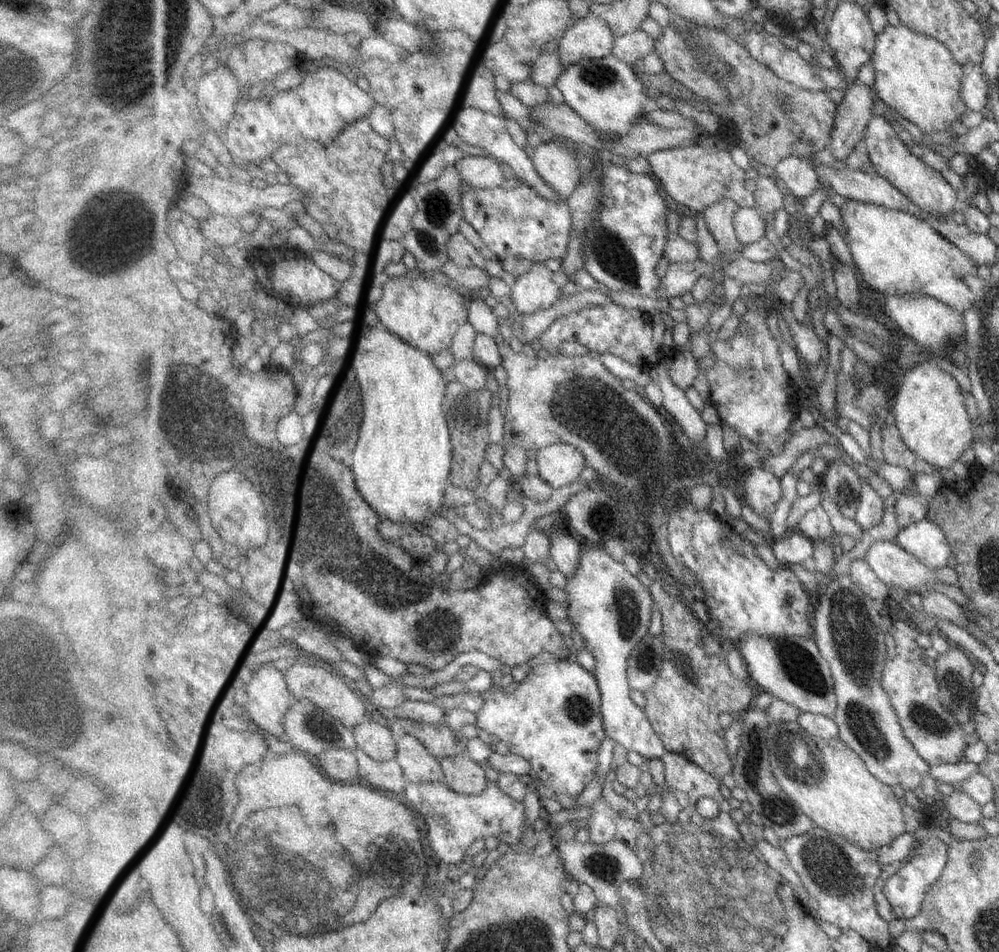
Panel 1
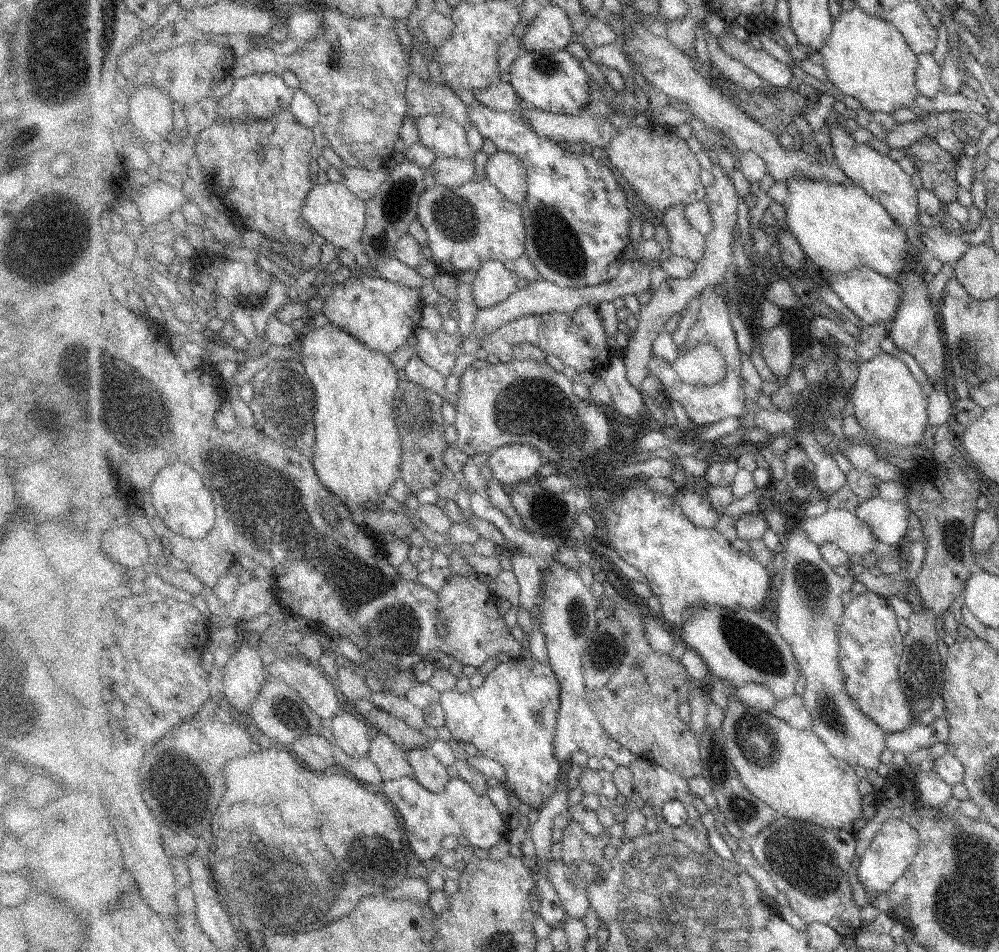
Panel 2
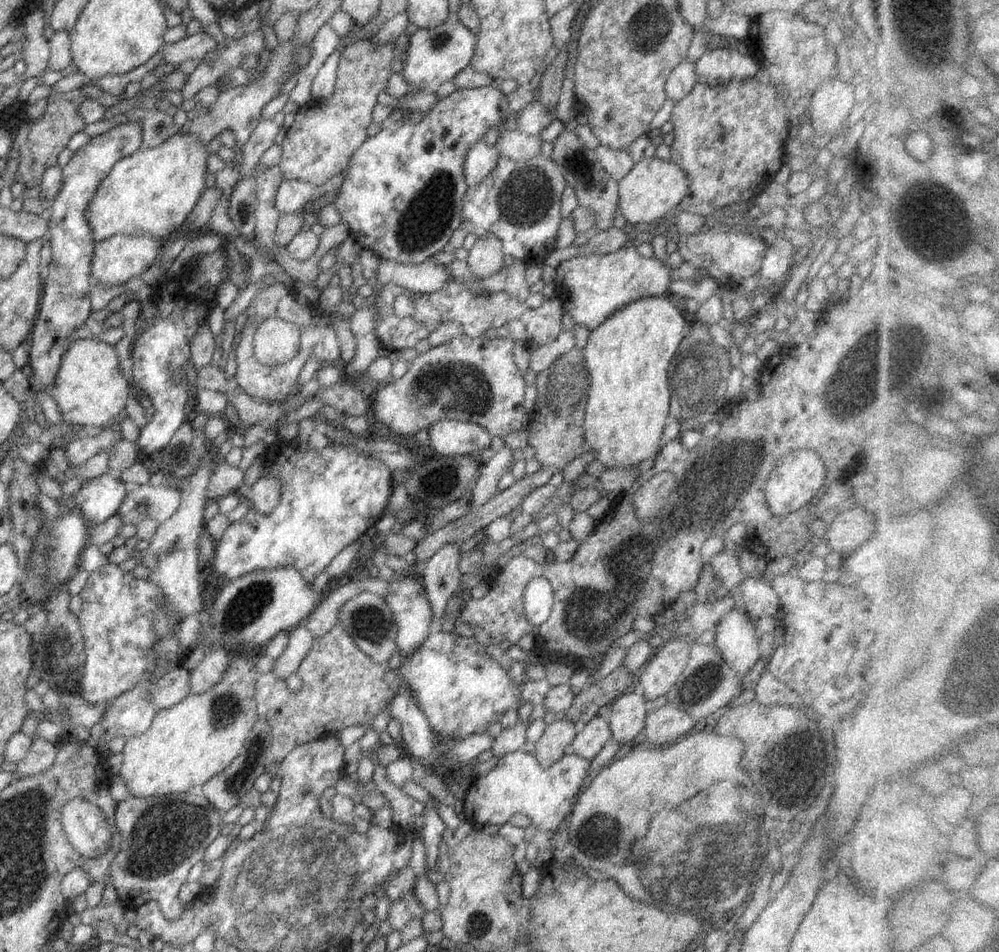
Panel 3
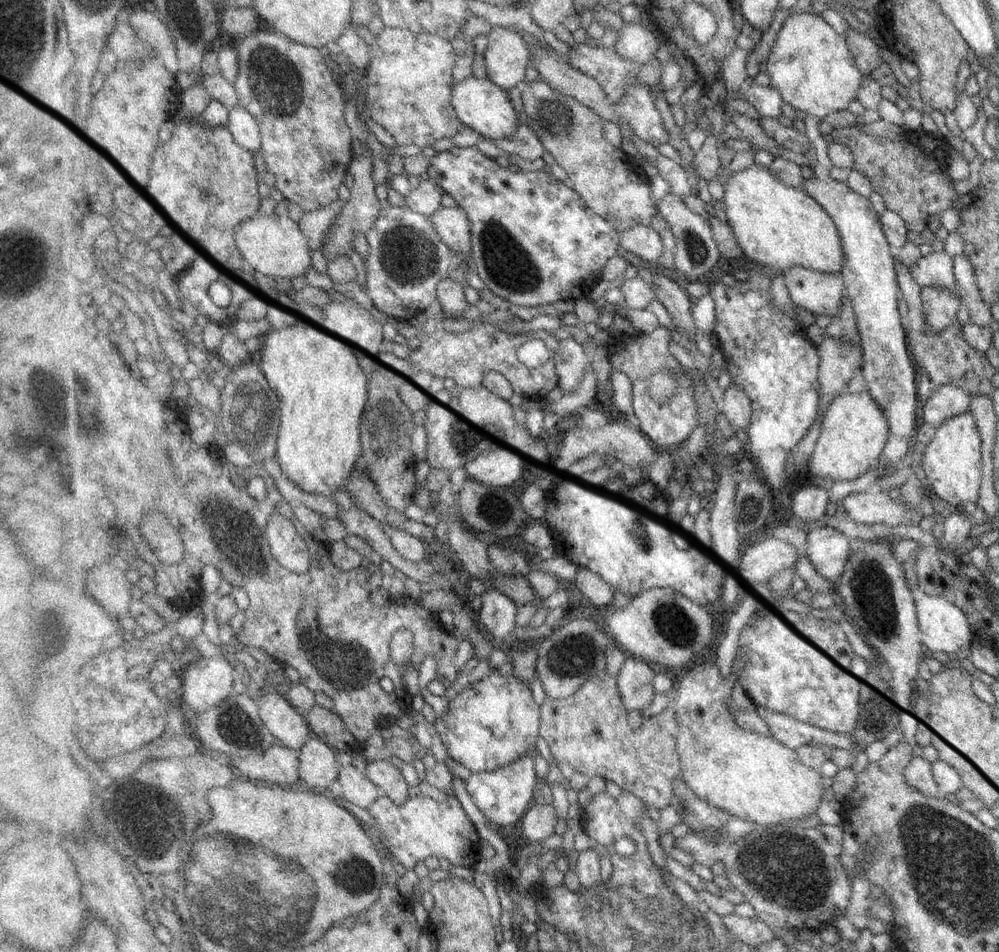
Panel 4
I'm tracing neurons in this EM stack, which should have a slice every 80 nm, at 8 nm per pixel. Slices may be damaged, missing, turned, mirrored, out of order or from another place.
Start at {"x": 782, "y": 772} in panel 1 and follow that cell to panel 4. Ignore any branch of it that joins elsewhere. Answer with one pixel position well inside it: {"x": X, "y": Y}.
{"x": 749, "y": 774}

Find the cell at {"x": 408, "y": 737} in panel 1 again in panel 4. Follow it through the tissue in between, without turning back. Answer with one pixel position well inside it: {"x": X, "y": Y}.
{"x": 356, "y": 786}

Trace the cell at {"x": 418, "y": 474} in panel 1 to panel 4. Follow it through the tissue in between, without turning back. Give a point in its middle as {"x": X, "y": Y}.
{"x": 324, "y": 395}

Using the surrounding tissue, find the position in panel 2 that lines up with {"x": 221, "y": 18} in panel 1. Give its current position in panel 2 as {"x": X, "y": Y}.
{"x": 156, "y": 21}

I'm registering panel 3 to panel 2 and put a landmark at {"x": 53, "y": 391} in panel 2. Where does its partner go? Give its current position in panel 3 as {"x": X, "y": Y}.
{"x": 924, "y": 372}

